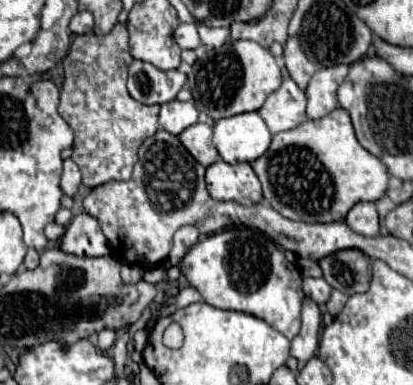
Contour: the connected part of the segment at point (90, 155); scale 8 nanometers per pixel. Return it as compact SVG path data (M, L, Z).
M126 22L116 24L110 34L76 36L64 58L64 86L60 94L60 116L74 130L72 160L80 166L82 182L90 188L110 180L128 180L138 160L138 148L146 136L158 130L158 106L144 106L130 98L126 76L132 58L128 54Z

